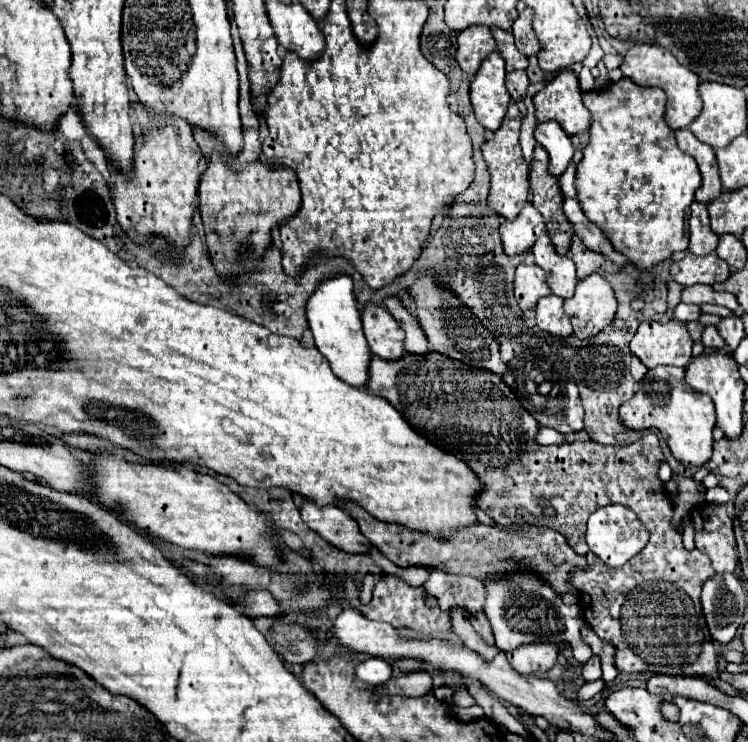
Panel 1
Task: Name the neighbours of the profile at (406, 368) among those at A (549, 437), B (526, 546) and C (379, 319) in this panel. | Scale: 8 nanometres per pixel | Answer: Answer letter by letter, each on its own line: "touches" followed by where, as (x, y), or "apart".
A: touches (544, 444)
B: touches (566, 543)
C: touches (387, 359)

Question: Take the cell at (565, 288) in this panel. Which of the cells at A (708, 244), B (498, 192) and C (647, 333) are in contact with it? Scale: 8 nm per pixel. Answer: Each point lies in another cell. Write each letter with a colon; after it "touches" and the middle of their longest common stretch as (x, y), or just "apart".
A: apart
B: apart
C: apart

